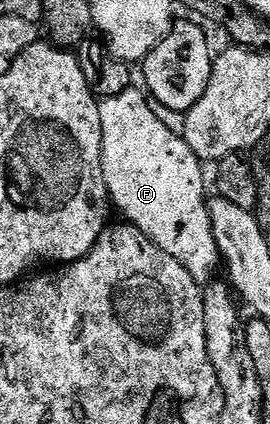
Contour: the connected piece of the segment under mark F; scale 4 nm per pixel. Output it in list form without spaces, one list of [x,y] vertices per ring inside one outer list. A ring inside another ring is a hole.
[[[132,87],[121,91],[121,95],[104,97],[99,101],[103,174],[111,204],[123,216],[120,218],[126,224],[134,225],[157,247],[161,247],[161,251],[173,255],[173,259],[177,259],[177,263],[181,263],[181,267],[185,267],[185,271],[189,271],[195,281],[210,282],[216,276],[215,268],[218,265],[220,268],[221,258],[207,210],[209,192],[203,186],[204,162],[200,161],[189,143],[185,143],[176,130],[174,133],[161,118],[155,117],[151,110],[152,102],[145,96],[144,90],[139,89]]]

